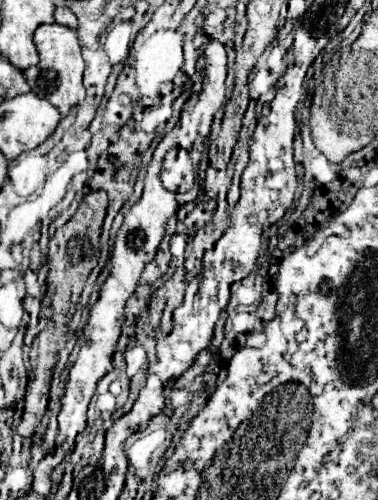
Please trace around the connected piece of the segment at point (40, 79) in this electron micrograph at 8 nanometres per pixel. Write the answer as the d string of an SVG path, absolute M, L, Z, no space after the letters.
M50 23L50 25L40 25L34 33L34 43L40 55L38 65L28 67L24 71L24 77L36 95L44 95L64 117L74 105L78 105L84 99L84 83L82 83L82 73L84 73L84 59L80 53L80 41L74 29Z

